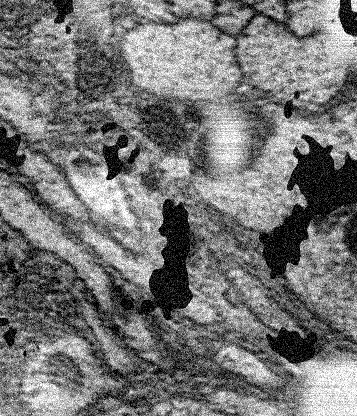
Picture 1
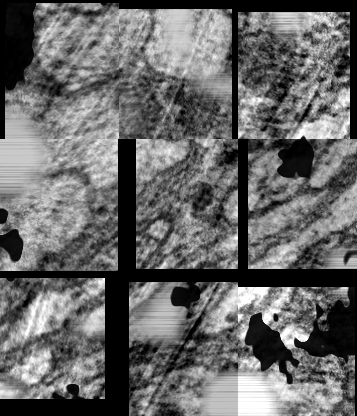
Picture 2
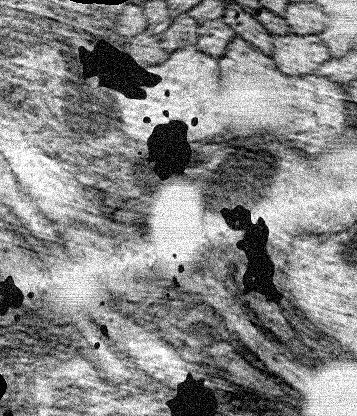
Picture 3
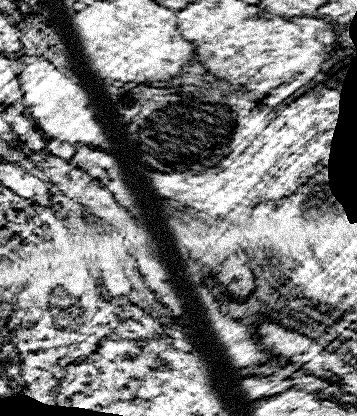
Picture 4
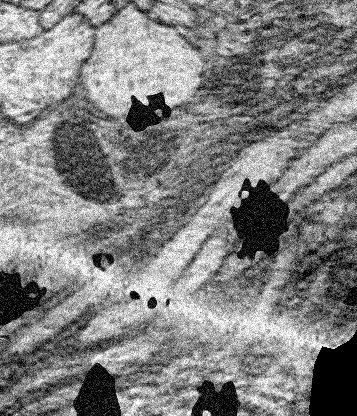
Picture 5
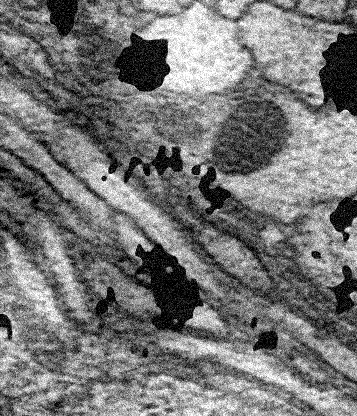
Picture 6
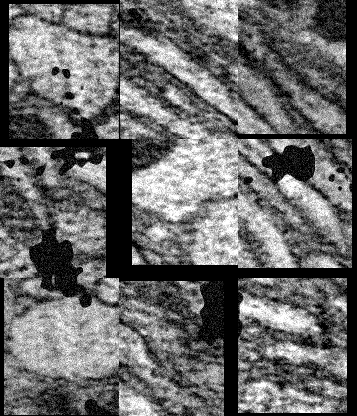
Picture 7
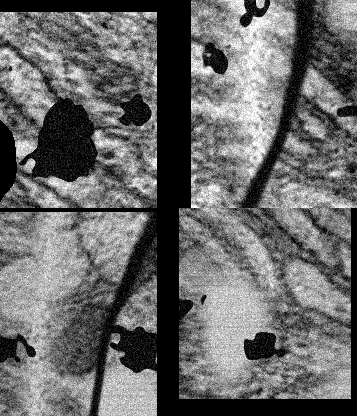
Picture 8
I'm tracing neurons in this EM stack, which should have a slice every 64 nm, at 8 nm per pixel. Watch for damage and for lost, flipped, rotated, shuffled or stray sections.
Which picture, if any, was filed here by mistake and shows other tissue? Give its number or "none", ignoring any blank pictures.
none

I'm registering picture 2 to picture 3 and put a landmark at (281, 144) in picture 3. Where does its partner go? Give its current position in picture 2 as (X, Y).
(112, 78)

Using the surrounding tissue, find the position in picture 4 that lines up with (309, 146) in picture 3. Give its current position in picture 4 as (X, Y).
(268, 97)

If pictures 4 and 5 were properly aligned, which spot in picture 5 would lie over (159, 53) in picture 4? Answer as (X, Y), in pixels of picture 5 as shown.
(105, 74)

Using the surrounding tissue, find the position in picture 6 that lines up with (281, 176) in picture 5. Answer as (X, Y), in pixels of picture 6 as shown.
(55, 160)

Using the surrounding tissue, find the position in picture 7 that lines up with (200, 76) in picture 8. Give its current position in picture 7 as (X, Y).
(256, 284)

